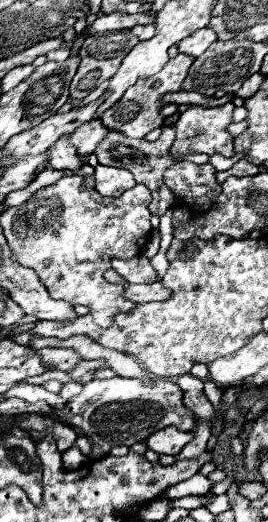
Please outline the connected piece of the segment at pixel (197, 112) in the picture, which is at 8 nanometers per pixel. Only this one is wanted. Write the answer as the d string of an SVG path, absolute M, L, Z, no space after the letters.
M234 103L222 107L190 107L176 121L176 143L172 145L172 155L180 157L186 153L220 153L232 157L232 135L226 131L226 125L232 121Z

